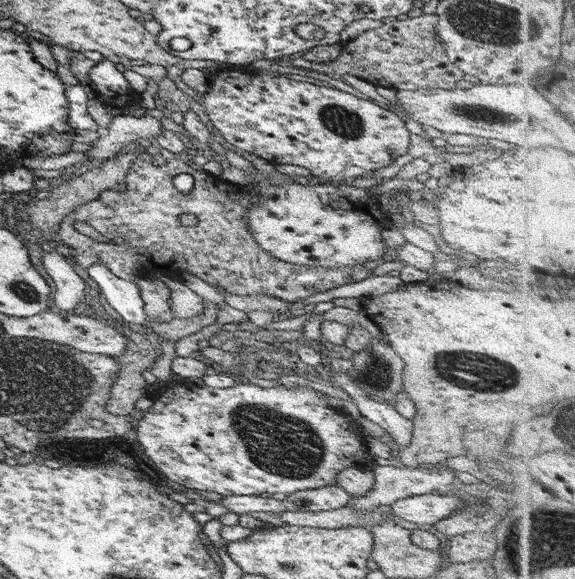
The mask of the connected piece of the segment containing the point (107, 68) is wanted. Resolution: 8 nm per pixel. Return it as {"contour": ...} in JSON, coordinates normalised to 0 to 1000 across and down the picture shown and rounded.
{"contour":[[[188,102],[170,105],[153,123],[155,145],[163,150],[169,173],[177,181],[198,183],[210,190],[243,178],[243,161],[226,154],[212,126]]]}

